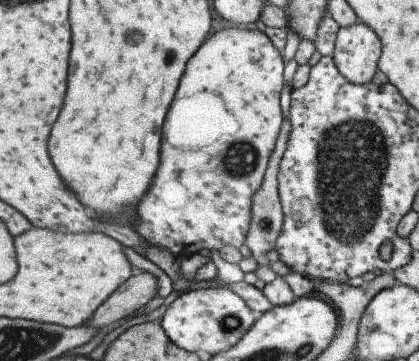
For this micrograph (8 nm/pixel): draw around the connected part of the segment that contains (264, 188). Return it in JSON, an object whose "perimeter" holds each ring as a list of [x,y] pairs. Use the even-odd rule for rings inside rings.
{"perimeter":[[[281,116],[280,131],[276,137],[272,153],[268,157],[268,163],[263,175],[262,183],[258,187],[258,191],[250,197],[250,225],[248,225],[248,231],[244,235],[244,245],[250,250],[252,259],[256,261],[256,269],[254,269],[254,275],[263,281],[265,284],[270,283],[277,275],[268,267],[271,261],[266,259],[266,253],[272,249],[278,233],[280,233],[280,227],[282,223],[281,207],[277,198],[277,179],[278,164],[282,159],[286,142],[288,141],[288,134],[290,133],[291,125],[288,117]]]}

